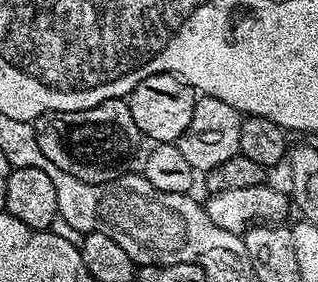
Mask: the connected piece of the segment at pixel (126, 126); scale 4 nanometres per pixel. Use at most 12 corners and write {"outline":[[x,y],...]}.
{"outline":[[124,98],[47,112],[34,127],[58,170],[125,175],[142,143]]}

